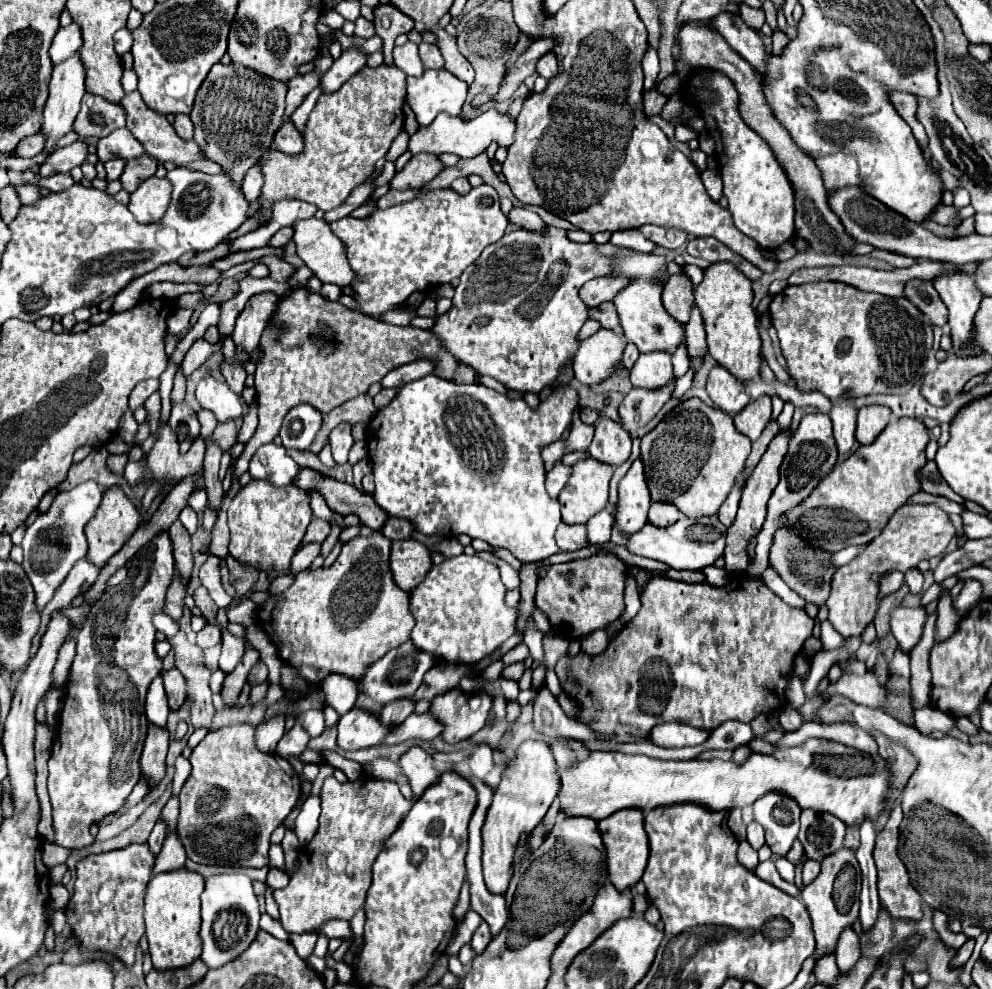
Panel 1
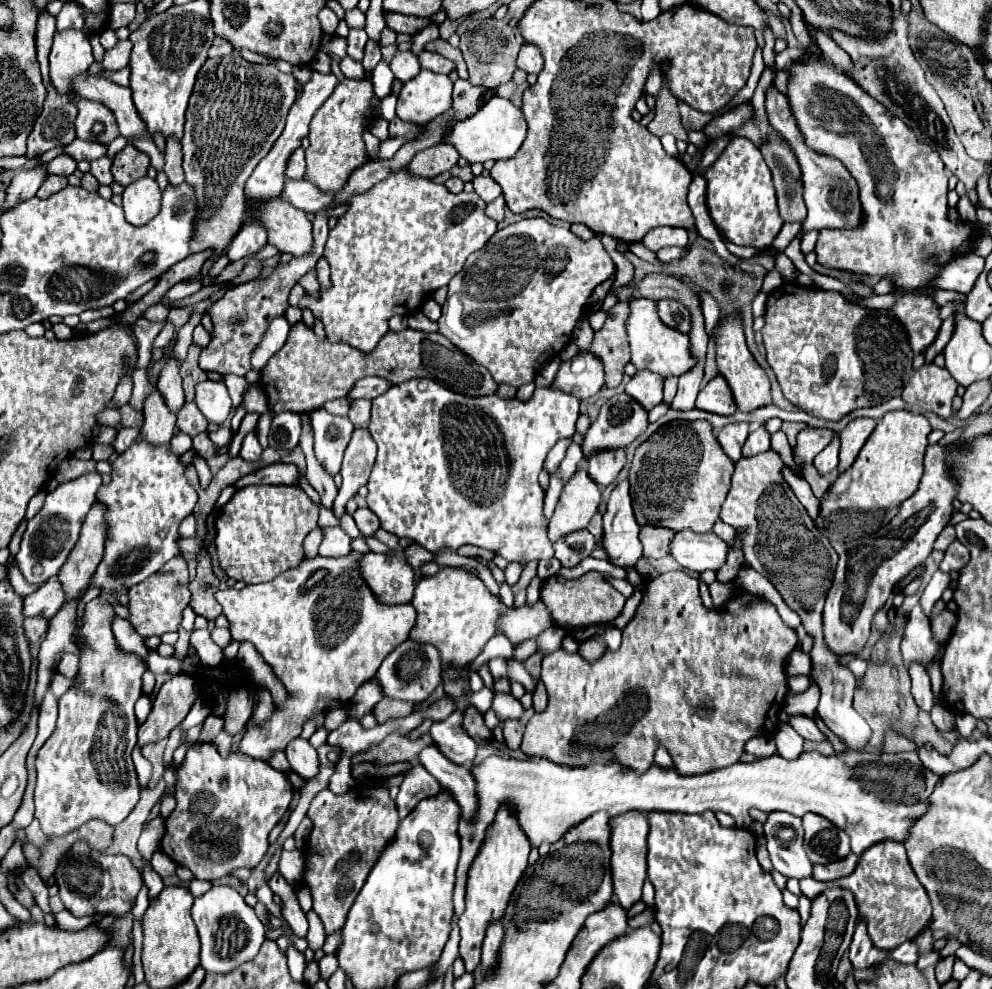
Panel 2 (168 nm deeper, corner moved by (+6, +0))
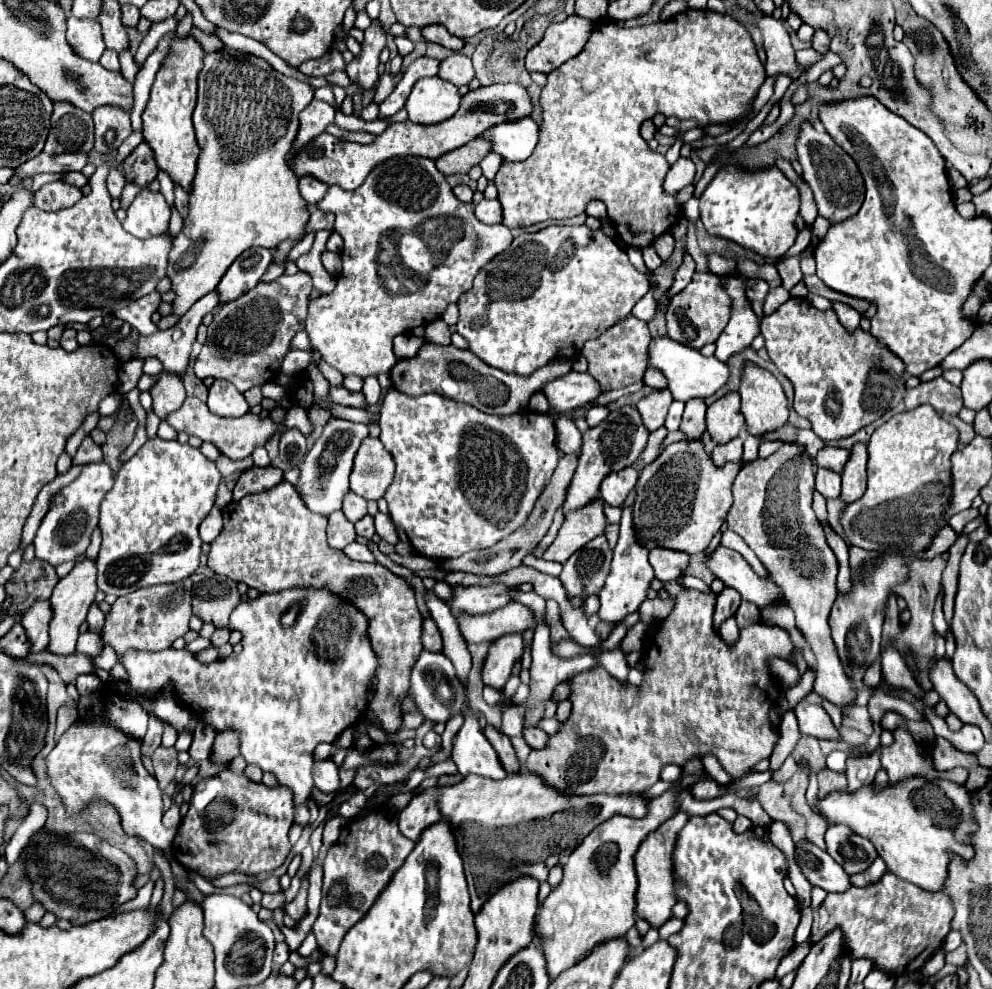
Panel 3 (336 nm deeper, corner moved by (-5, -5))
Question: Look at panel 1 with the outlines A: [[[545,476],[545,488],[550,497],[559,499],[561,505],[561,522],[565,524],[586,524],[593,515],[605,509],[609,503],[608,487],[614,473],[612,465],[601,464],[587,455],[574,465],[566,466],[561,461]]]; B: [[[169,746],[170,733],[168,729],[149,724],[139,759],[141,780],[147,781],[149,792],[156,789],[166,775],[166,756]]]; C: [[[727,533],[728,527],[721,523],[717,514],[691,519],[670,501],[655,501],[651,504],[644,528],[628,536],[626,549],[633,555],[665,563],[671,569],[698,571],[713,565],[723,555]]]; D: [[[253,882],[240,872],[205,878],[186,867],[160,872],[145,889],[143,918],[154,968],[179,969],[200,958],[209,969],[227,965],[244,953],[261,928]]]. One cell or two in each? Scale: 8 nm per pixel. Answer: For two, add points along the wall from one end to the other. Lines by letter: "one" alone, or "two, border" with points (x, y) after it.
A: two, border (571, 466), (567, 480), (558, 493), (557, 498)
B: one
C: two, border (682, 513), (677, 520), (667, 527), (658, 527), (649, 520), (647, 521)
D: two, border (205, 878), (203, 891), (200, 895), (200, 928), (198, 932), (201, 948), (200, 957)

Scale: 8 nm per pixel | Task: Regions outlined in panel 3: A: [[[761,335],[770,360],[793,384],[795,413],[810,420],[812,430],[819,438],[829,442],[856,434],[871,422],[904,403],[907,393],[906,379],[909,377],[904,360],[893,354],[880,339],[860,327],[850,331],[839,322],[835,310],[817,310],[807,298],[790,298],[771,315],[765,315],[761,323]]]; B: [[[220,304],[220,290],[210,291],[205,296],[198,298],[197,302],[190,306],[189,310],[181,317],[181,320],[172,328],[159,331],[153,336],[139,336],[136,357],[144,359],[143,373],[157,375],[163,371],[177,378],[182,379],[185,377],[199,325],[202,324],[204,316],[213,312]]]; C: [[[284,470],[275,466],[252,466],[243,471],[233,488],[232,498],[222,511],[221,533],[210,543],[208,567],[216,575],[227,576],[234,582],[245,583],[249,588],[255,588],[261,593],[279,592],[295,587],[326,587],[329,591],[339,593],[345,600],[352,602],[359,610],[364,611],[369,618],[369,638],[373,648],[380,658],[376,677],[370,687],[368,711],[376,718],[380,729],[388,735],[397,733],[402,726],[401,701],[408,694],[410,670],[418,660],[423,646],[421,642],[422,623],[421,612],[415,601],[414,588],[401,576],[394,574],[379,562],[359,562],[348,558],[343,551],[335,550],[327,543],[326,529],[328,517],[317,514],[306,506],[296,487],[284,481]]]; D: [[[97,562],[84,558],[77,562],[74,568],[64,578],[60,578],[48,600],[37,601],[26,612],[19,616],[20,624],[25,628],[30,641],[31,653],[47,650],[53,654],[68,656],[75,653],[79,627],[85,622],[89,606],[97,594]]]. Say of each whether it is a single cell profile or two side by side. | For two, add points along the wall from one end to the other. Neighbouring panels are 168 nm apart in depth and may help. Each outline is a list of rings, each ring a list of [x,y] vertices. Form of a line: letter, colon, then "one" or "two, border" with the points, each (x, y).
A: one
B: two, border (143, 358), (145, 356), (155, 356), (161, 362), (162, 370)
C: two, border (284, 481), (268, 489), (249, 493), (241, 499), (233, 501)
D: two, border (48, 599), (52, 609), (52, 617), (48, 624), (48, 648)

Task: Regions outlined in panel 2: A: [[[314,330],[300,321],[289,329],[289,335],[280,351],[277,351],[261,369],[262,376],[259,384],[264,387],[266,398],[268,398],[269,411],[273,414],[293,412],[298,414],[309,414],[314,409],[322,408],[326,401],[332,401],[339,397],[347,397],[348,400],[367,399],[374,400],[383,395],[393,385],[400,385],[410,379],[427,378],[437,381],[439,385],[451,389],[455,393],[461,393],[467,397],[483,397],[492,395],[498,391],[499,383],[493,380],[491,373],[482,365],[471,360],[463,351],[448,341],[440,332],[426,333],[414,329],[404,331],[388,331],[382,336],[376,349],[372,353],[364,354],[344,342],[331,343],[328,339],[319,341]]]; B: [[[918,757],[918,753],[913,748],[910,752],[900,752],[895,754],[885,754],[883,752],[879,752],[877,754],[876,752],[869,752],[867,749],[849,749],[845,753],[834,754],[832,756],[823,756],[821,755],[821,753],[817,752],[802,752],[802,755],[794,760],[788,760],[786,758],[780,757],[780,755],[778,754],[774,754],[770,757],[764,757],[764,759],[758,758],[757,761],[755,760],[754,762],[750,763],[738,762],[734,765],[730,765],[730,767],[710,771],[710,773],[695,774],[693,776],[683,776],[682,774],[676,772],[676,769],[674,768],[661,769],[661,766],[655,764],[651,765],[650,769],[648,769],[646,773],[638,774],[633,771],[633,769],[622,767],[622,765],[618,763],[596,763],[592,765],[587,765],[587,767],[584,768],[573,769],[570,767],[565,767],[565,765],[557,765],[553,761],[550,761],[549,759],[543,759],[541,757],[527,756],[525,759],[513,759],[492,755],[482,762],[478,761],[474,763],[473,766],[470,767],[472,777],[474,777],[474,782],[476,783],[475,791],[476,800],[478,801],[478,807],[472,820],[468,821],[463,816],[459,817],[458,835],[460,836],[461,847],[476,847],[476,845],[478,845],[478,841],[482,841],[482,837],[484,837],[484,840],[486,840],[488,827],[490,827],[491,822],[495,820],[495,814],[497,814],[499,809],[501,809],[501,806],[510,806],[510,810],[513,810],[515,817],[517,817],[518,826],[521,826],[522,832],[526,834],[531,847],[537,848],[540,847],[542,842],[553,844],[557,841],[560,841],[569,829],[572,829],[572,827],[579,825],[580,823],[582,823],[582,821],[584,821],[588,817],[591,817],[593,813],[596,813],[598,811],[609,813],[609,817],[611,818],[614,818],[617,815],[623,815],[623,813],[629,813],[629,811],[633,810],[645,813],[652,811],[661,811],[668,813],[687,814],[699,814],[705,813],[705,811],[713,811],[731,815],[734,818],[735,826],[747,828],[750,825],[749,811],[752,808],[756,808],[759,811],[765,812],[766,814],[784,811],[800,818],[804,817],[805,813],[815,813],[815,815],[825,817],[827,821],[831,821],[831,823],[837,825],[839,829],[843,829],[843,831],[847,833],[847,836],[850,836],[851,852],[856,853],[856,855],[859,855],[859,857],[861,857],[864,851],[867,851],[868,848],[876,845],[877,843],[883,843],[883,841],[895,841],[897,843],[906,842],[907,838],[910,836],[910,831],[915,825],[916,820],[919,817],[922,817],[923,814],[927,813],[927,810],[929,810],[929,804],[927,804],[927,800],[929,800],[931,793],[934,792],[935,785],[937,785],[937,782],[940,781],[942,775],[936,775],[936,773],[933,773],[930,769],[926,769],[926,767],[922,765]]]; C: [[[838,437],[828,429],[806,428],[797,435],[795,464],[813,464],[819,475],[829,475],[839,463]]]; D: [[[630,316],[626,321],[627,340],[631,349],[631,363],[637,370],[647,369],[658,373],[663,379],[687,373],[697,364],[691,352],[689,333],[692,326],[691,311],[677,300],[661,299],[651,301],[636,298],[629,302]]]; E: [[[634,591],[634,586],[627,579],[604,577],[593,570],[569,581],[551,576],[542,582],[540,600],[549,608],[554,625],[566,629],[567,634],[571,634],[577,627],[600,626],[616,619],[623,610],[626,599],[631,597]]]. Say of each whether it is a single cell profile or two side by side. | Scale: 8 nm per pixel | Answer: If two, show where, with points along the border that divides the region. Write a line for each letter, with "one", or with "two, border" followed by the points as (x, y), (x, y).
A: two, border (393, 384), (382, 376), (367, 375), (357, 380), (346, 396)
B: one
C: two, border (835, 434), (812, 459), (813, 463)
D: two, border (656, 301), (656, 311), (659, 318), (669, 327), (676, 331), (684, 332), (687, 335)
E: two, border (605, 577), (616, 588), (627, 598)

